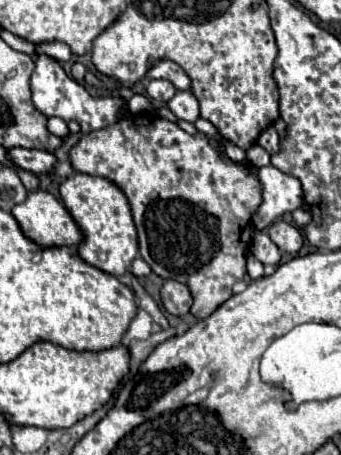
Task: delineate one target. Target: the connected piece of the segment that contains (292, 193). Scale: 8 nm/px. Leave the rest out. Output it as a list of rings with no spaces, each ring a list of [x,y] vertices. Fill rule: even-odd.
[[[274,165],[260,167],[256,171],[262,183],[262,205],[252,217],[256,231],[270,227],[284,213],[292,213],[298,207],[304,207],[304,189],[300,179],[282,173]]]

